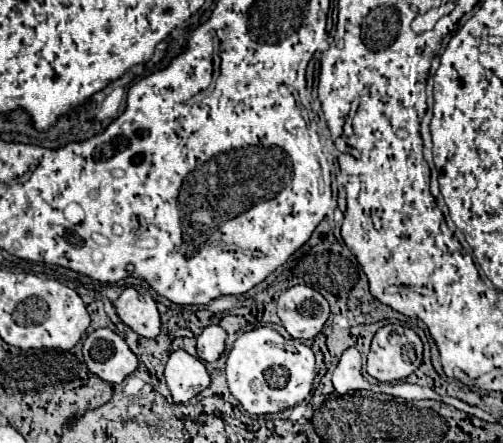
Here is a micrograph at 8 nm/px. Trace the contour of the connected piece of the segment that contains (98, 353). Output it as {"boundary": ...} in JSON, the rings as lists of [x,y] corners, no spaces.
{"boundary":[[[97,329],[83,341],[83,357],[91,373],[109,383],[123,383],[137,369],[137,355],[111,329]]]}

